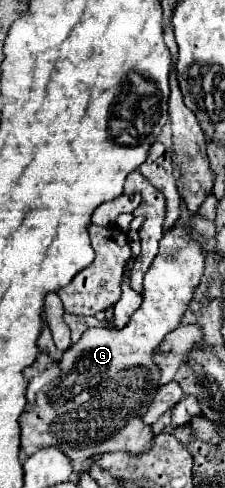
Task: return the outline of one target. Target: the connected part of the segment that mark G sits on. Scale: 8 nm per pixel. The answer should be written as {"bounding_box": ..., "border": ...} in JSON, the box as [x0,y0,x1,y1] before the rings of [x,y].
{"bounding_box":[21,223,205,467],"border":[[[177,223],[171,231],[163,235],[159,243],[159,255],[155,257],[151,269],[145,275],[143,303],[133,313],[125,329],[85,331],[83,337],[63,353],[59,361],[61,375],[55,377],[49,385],[45,385],[35,395],[35,403],[27,405],[27,409],[21,413],[21,451],[25,455],[33,455],[37,449],[43,447],[57,447],[71,459],[75,467],[79,467],[79,463],[99,453],[117,453],[117,451],[141,453],[153,445],[151,427],[143,425],[141,421],[141,415],[147,411],[151,397],[157,393],[155,381],[159,381],[159,369],[151,361],[151,351],[157,349],[159,341],[163,341],[167,333],[171,333],[181,325],[181,319],[193,297],[193,291],[201,281],[203,269],[205,269],[203,249],[199,249],[199,245],[195,245],[195,241],[191,241],[191,237]]]}

